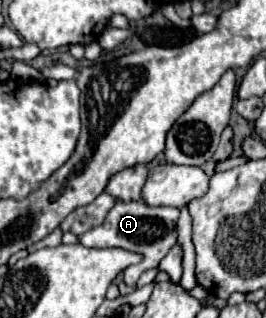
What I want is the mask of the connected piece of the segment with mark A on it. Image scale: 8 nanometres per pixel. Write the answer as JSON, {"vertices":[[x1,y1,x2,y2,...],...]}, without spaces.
{"vertices":[[132,200,132,202,116,202,116,206,108,212,104,224,84,232,78,236,80,244,88,248,124,248,128,252,136,252,142,256,140,264,134,264,124,270,124,282,128,286,136,286,138,278,160,264,160,260,168,254,168,250,176,244,176,222,178,222,180,210,170,206,148,206,144,200]]}

